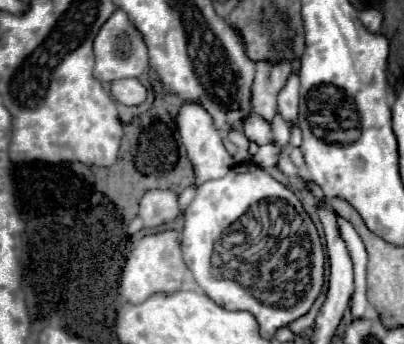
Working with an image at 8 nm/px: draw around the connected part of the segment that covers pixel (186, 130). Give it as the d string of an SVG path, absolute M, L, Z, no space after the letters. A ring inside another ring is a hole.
M183 102L183 106L179 108L177 112L177 128L181 132L181 140L187 148L187 154L189 154L189 160L195 168L195 174L197 174L197 180L195 184L203 184L211 178L221 178L225 176L231 166L235 164L233 156L223 148L223 142L221 142L221 132L215 128L215 122L211 118L211 114L199 104L199 102Z

